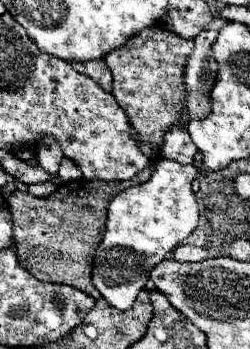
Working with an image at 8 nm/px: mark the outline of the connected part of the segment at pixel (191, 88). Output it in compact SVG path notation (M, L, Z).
M203 30L195 38L195 50L185 66L185 88L187 88L187 113L190 119L201 119L211 110L209 90L217 74L217 62L211 56L211 44L217 38L217 30Z

